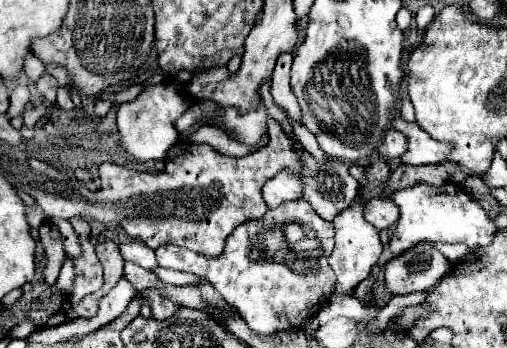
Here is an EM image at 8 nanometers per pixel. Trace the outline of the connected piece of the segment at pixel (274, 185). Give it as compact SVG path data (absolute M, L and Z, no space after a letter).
M283 170L263 186L263 198L269 208L277 208L287 200L299 200L301 188L303 188L303 178Z

